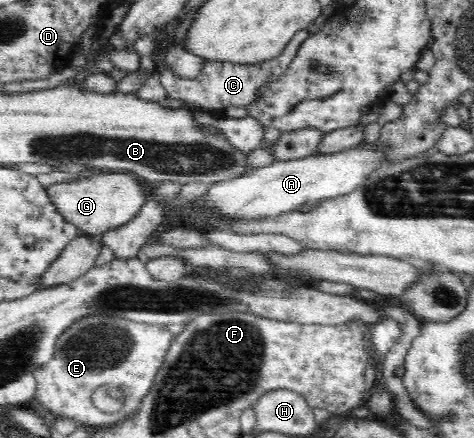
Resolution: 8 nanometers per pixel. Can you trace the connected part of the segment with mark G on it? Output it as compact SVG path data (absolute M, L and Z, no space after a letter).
M99 173L80 182L56 183L46 186L55 208L61 216L86 235L101 237L131 222L146 202L146 192L140 186L140 178L128 173Z

